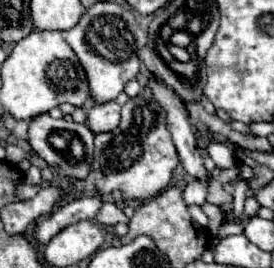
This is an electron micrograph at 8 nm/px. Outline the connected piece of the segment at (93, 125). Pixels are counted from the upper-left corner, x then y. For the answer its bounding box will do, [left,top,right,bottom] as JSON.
[87,102,121,134]

